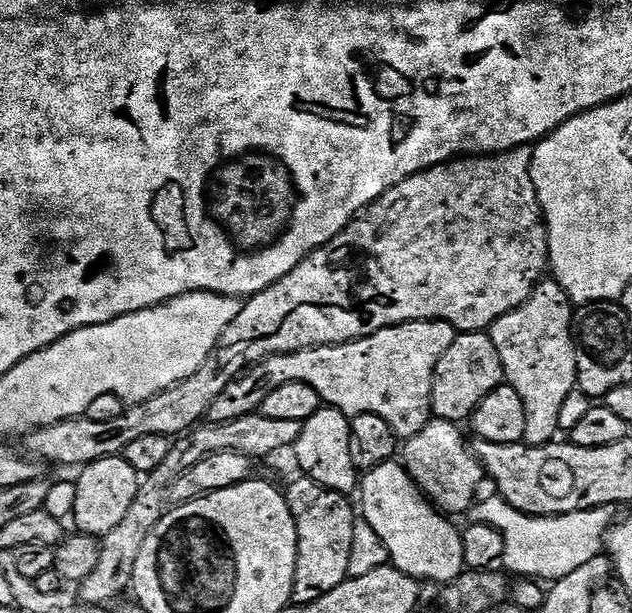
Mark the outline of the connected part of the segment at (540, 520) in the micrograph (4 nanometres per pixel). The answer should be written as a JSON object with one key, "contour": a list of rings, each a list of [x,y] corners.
{"contour":[[[501,497],[494,498],[476,502],[469,519],[471,523],[488,523],[496,527],[503,539],[502,562],[515,563],[516,576],[554,581],[581,569],[596,558],[594,555],[599,550],[604,550],[613,523],[608,508],[594,507],[568,515],[526,515],[510,507]]]}

